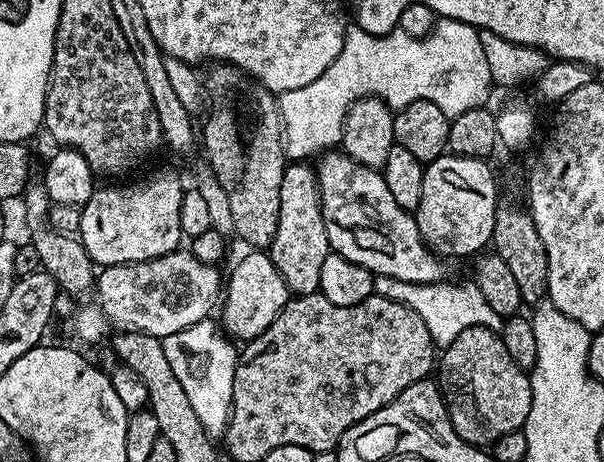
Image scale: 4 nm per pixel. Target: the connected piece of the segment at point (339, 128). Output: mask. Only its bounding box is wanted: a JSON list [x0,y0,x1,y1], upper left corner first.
[278,18,550,160]

